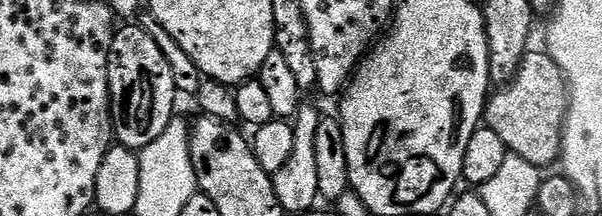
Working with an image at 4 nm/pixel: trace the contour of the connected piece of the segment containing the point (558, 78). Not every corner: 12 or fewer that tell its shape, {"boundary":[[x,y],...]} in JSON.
{"boundary":[[527,51],[487,99],[484,124],[511,153],[559,163],[570,108],[549,52]]}

